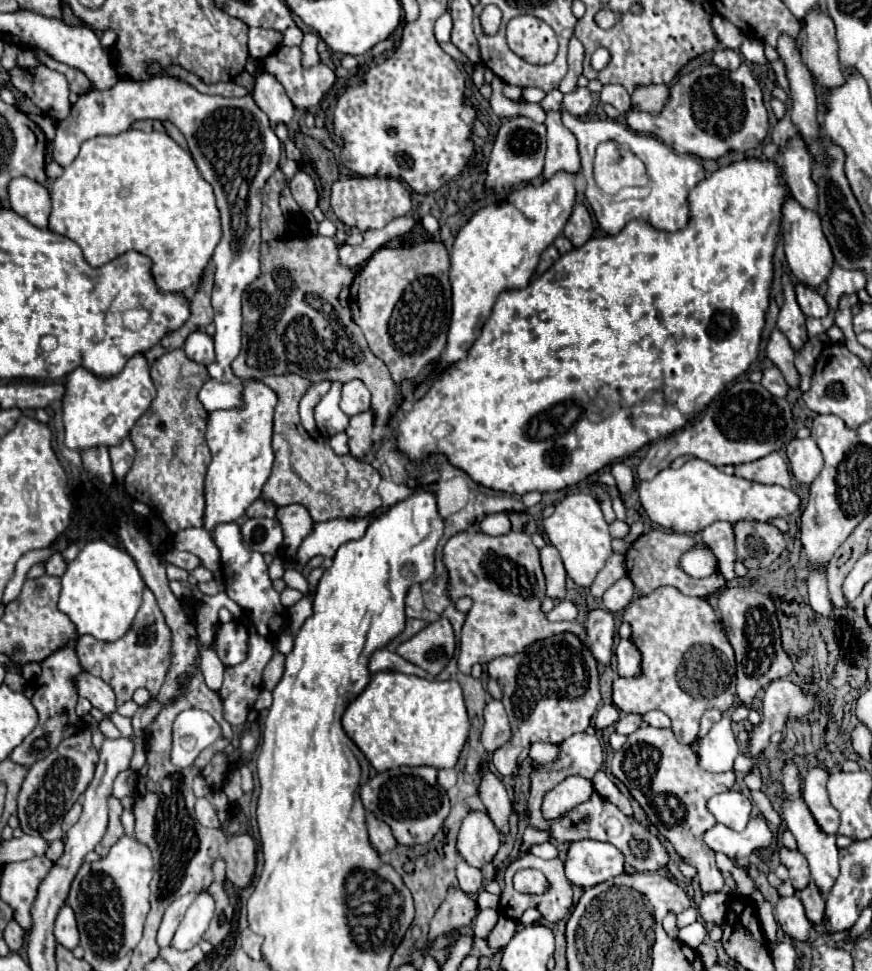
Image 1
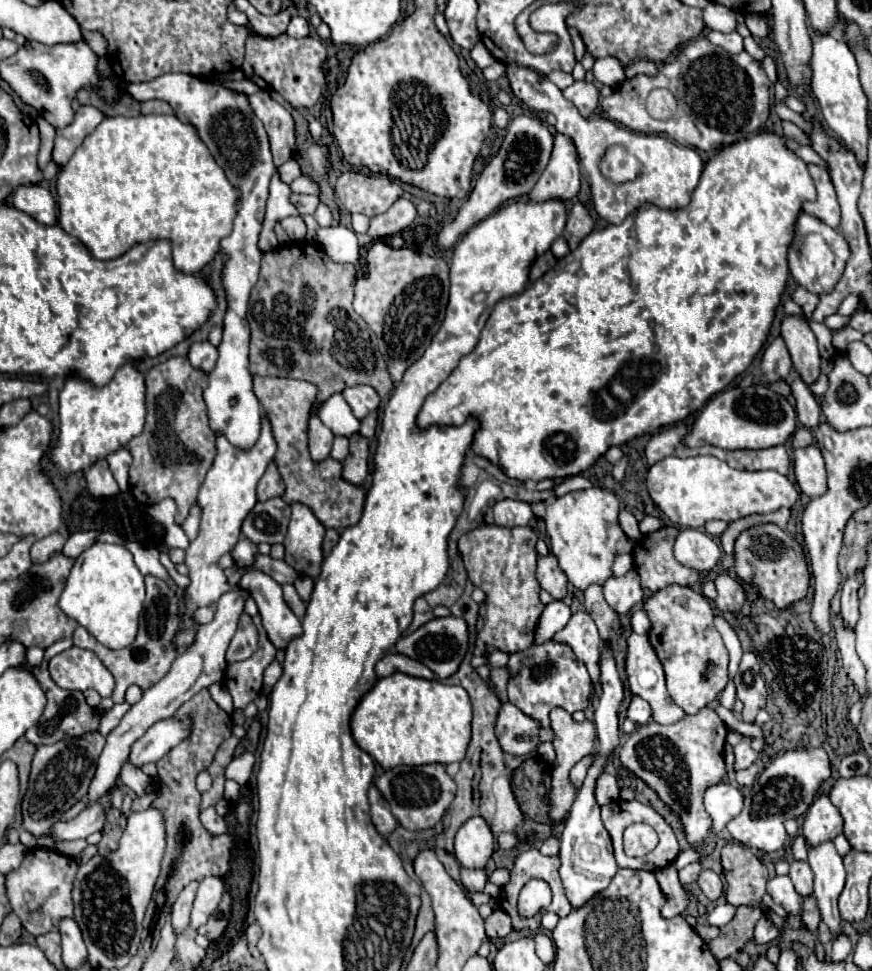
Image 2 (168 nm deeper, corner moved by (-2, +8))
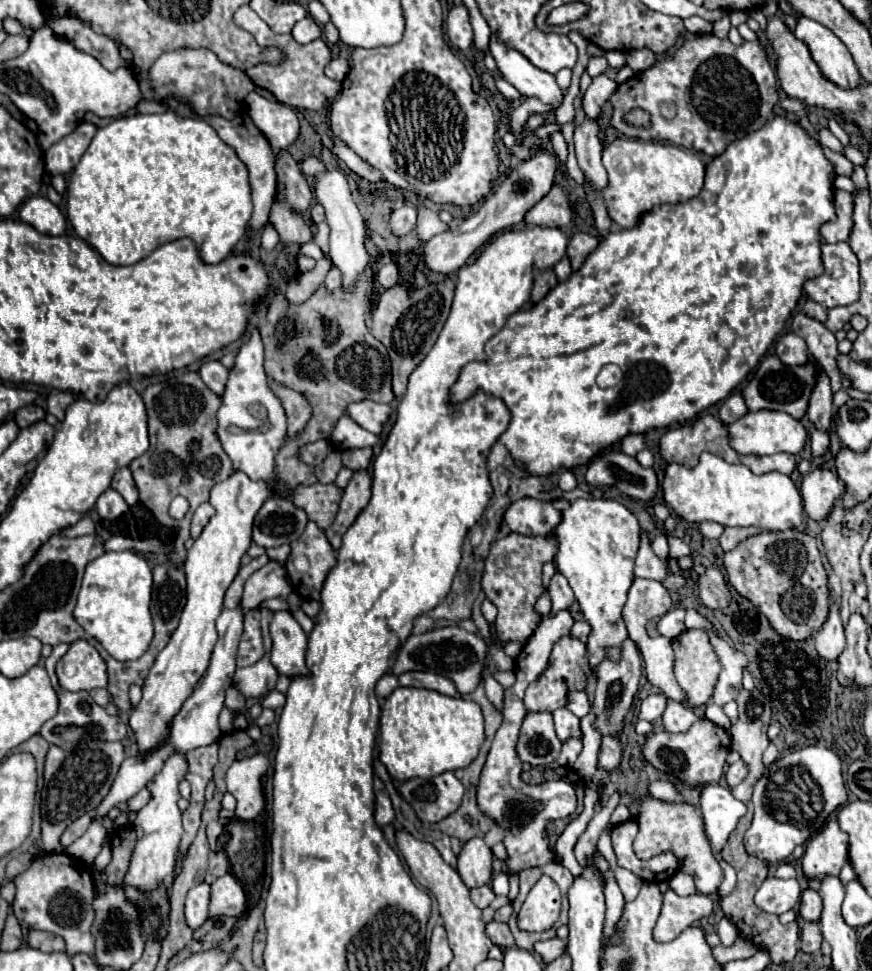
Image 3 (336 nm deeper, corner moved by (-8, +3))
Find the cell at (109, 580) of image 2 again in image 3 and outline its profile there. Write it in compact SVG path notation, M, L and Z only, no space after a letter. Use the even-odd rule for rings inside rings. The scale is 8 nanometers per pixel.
M105 552L87 564L83 586L79 592L75 620L83 626L85 634L95 638L115 660L137 660L153 640L151 604L151 568L149 562L133 552Z

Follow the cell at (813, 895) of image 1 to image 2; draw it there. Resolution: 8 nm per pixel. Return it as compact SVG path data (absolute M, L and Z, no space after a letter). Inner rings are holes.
M809 895L809 897L803 899L803 913L801 913L801 919L803 919L803 923L805 923L807 929L817 931L817 925L819 925L819 921L821 921L821 915L819 915L819 907L817 907L813 895Z

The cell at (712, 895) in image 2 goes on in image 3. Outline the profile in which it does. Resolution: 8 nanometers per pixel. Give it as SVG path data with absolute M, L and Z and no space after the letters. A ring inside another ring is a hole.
M647 794L637 800L635 822L639 826L639 832L635 836L633 848L641 860L649 860L665 852L673 852L679 860L679 868L683 872L691 872L695 886L701 894L717 892L723 880L723 870L711 852L711 844L709 844L709 838L705 836L705 824L701 820L701 812L695 806L685 804L685 802L681 804L665 802L665 800L657 800Z

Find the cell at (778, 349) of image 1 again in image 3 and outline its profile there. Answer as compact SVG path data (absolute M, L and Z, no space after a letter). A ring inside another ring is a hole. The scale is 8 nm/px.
M813 430L811 432L811 452L813 452L813 458L821 458L825 456L825 452L829 450L829 436L821 430Z

